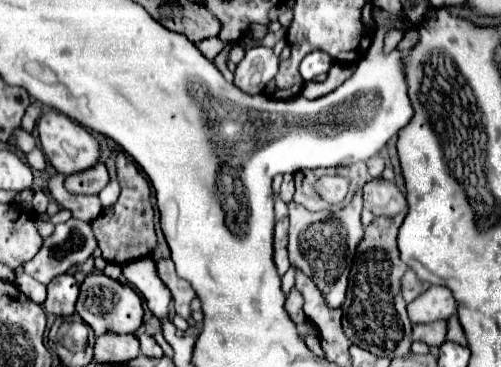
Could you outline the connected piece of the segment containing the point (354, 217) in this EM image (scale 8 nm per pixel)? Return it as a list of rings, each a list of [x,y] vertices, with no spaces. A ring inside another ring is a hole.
[[[358,189],[348,203],[348,207],[332,213],[332,211],[308,211],[298,203],[288,205],[290,211],[290,239],[287,249],[290,249],[290,263],[304,271],[326,297],[328,307],[340,307],[346,297],[350,263],[356,253],[356,245],[364,237],[364,225],[360,221],[362,213],[362,189]]]

